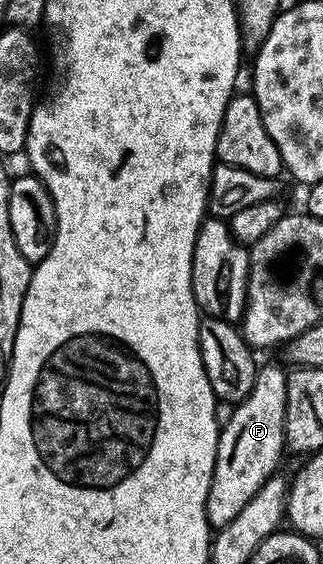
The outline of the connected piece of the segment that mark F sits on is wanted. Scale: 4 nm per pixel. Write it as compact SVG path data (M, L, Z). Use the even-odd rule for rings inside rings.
M261 365L256 372L254 388L246 401L233 409L230 420L220 427L220 439L216 449L216 463L210 480L210 492L206 496L206 520L213 531L220 530L246 504L250 496L277 473L280 457L286 454L284 445L284 421L286 420L285 367Z

